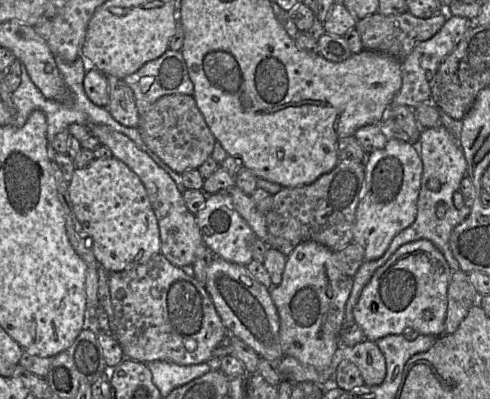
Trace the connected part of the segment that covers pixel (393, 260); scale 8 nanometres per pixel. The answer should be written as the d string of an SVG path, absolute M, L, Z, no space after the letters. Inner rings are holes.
M420 239L417 241L403 244L395 251L395 253L387 260L385 264L383 264L374 272L369 282L363 288L360 294L360 297L358 299L358 302L356 303L353 309L355 323L358 324L363 330L366 340L370 340L374 342L387 335L403 334L405 329L409 329L409 328L412 328L416 330L419 334L423 334L423 335L432 335L432 336L439 337L445 334L444 328L445 328L445 318L446 318L447 307L448 307L448 287L449 287L449 282L450 282L452 273L453 273L453 270L449 266L444 255L430 240Z

